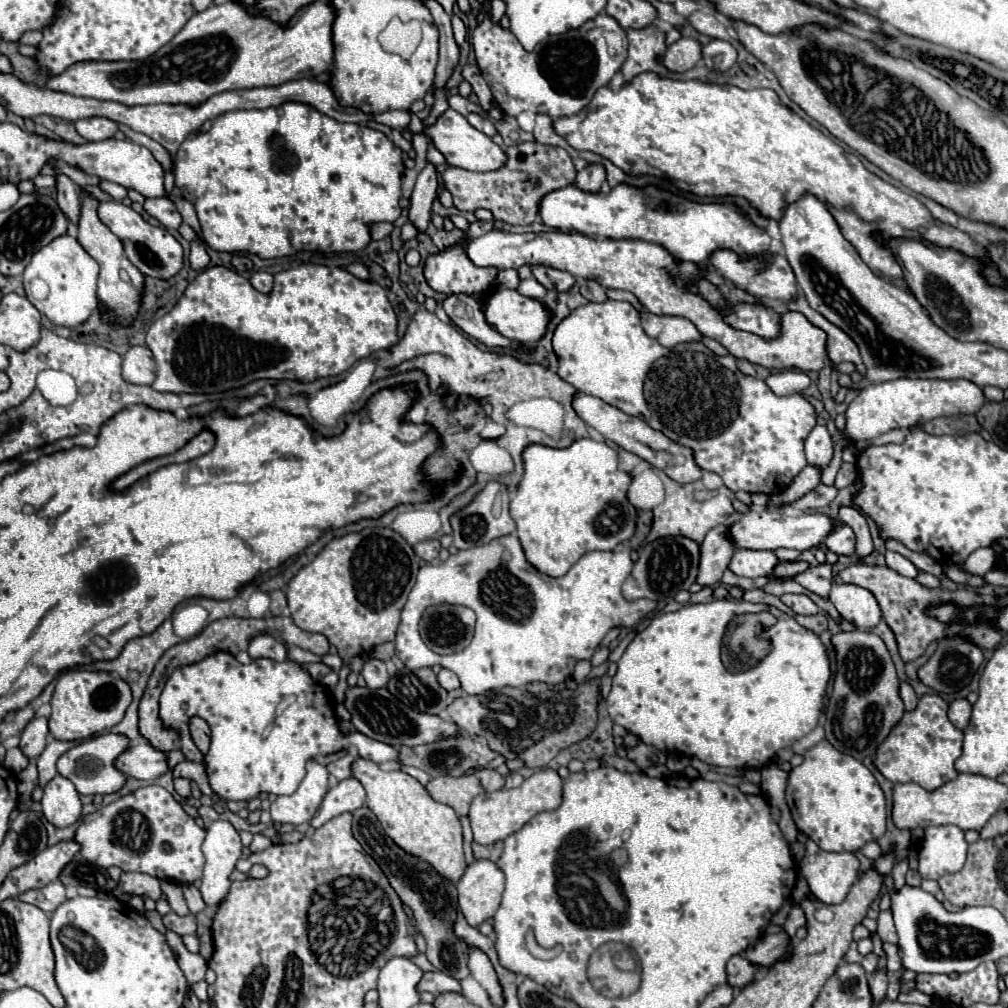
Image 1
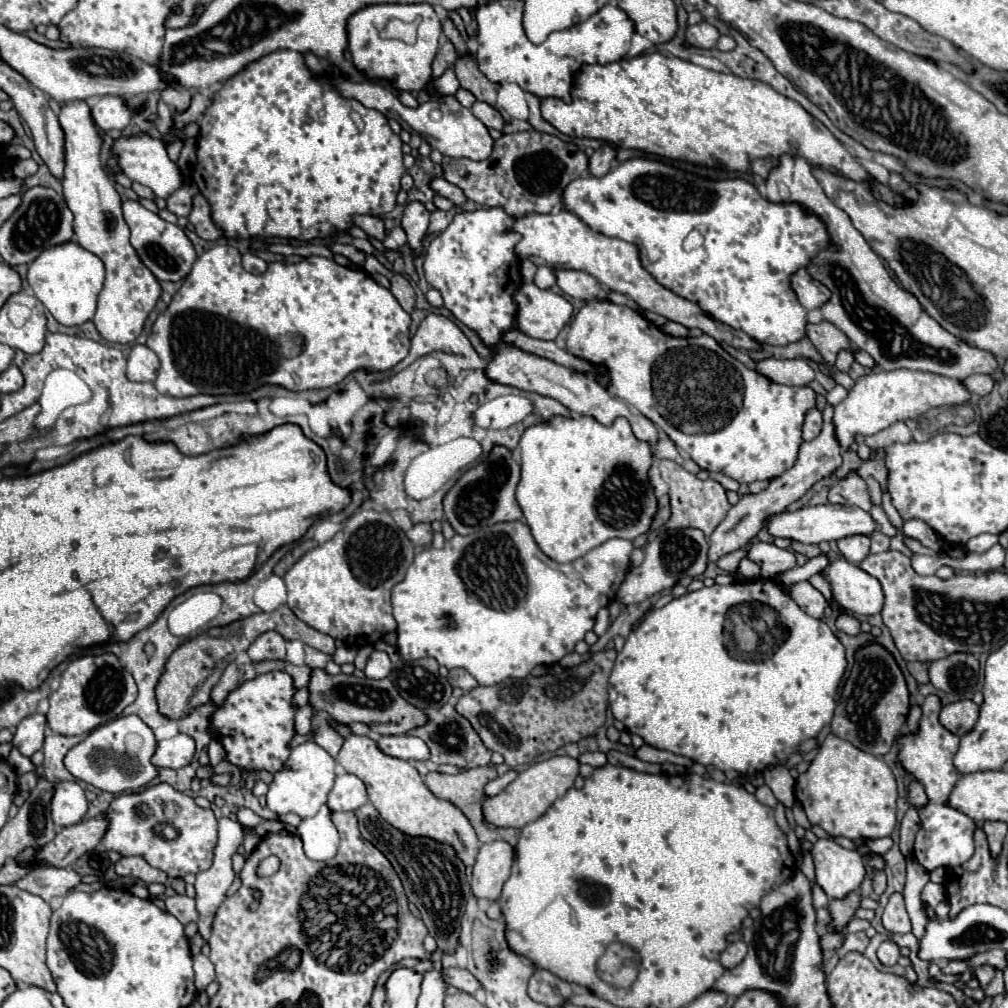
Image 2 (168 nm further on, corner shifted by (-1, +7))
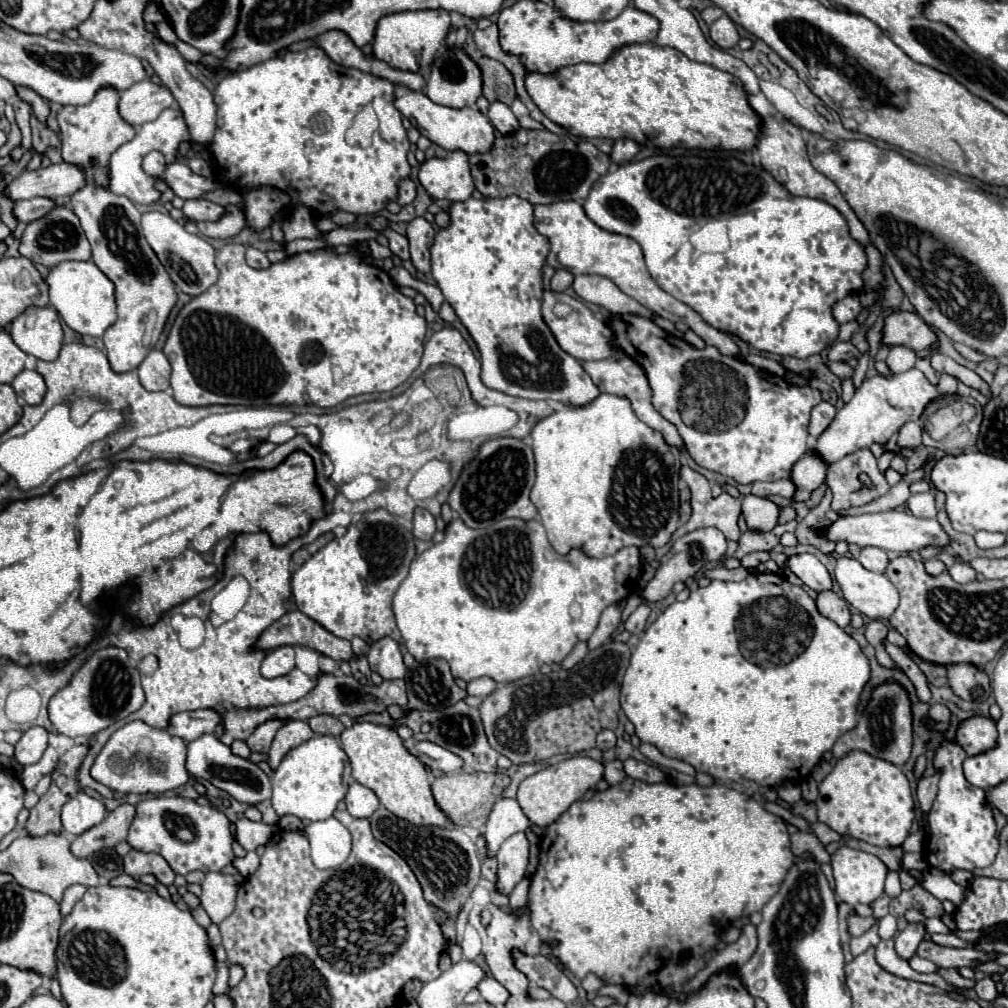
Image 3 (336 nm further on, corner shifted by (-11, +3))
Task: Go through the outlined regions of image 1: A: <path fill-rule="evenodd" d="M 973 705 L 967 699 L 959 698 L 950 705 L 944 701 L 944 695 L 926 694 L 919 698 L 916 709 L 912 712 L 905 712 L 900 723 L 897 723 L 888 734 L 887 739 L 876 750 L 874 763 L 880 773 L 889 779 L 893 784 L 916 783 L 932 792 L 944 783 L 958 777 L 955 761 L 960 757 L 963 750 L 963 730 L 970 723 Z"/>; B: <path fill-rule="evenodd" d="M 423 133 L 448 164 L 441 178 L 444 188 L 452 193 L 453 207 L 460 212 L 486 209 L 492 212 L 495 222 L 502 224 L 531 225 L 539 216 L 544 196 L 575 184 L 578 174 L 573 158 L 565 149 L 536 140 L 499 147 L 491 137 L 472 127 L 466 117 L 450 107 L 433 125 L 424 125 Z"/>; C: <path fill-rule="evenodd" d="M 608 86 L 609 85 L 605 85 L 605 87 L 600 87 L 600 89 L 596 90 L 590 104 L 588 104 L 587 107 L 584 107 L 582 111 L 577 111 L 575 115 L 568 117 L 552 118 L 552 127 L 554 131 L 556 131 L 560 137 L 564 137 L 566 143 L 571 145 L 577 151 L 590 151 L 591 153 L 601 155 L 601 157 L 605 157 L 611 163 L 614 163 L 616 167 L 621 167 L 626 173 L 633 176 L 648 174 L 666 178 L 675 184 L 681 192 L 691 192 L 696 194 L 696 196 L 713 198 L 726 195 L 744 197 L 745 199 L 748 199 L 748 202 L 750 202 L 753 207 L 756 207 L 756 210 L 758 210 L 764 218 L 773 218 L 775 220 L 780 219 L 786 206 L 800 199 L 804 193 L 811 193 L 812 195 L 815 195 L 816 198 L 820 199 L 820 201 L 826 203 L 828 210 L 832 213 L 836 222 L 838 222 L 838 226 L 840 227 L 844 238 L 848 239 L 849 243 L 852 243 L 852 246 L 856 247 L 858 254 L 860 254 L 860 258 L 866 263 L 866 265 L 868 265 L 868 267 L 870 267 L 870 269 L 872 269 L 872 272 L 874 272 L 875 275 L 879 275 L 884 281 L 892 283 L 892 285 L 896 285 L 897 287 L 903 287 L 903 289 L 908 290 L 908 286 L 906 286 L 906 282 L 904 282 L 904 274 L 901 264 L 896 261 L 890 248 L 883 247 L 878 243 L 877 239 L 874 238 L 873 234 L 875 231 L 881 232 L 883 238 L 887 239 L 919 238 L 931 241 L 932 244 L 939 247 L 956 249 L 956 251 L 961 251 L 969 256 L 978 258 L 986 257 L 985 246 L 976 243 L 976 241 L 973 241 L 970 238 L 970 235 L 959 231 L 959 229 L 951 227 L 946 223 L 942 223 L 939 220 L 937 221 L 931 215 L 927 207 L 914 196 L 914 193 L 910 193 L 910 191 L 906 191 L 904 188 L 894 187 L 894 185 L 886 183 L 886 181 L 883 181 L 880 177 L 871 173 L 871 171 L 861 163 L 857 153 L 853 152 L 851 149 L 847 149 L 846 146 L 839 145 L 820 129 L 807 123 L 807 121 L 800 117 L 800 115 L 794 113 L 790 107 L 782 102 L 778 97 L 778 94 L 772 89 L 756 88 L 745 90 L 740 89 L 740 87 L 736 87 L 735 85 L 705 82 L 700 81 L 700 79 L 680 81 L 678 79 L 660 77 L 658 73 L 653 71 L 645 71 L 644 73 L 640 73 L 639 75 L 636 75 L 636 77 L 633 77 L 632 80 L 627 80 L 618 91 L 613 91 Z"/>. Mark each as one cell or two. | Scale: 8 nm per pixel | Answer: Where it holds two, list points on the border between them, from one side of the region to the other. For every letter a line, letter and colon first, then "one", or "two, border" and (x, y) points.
A: two, border (949, 705), (946, 713), (947, 718), (962, 732)
B: two, border (503, 147), (502, 150), (506, 159), (498, 169), (474, 171), (448, 165)
C: one

